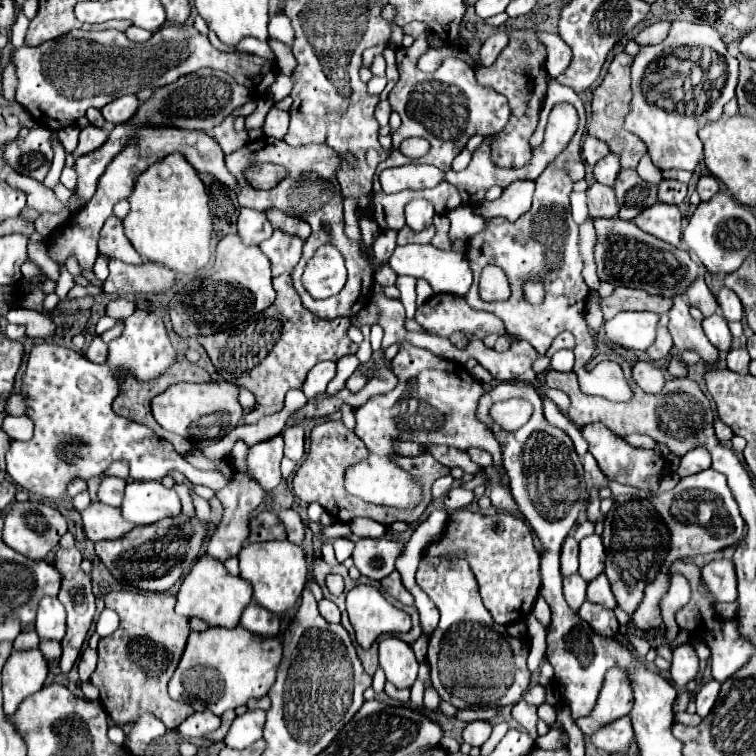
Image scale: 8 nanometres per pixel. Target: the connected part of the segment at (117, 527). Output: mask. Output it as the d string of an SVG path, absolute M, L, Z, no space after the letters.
M102 502L90 504L82 512L82 522L84 522L84 532L92 542L116 540L134 528L132 522L124 520L120 508L114 508Z

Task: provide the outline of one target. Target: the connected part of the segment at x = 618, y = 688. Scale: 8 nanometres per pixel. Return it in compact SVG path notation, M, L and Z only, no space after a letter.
M614 666L612 670L608 670L604 678L604 686L600 690L600 698L592 714L578 718L576 726L584 732L584 736L590 736L602 724L608 724L620 716L630 714L630 710L632 710L632 682L628 682L628 674L624 674L624 670Z

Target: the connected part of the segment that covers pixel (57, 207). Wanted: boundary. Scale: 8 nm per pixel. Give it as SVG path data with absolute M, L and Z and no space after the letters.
M10 170L4 178L12 188L22 190L28 196L28 206L42 212L60 212L64 208L64 204L54 196L54 192L50 188L46 188L42 182L36 182L34 178L28 178L24 174L16 174L14 170Z

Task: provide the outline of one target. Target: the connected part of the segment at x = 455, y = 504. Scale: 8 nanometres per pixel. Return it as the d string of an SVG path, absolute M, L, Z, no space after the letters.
M454 486L444 498L444 506L446 506L446 510L460 510L460 508L468 506L472 500L474 500L474 492Z

